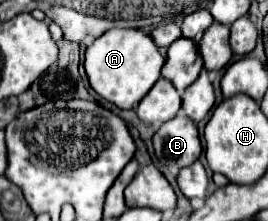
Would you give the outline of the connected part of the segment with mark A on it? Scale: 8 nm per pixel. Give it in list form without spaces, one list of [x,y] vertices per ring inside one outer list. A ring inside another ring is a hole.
[[[112,28],[104,32],[100,38],[94,40],[94,44],[86,48],[86,60],[84,60],[90,86],[102,98],[116,104],[122,110],[132,108],[148,94],[148,90],[160,78],[162,64],[164,58],[158,52],[154,40],[144,30],[132,30],[132,28]]]

